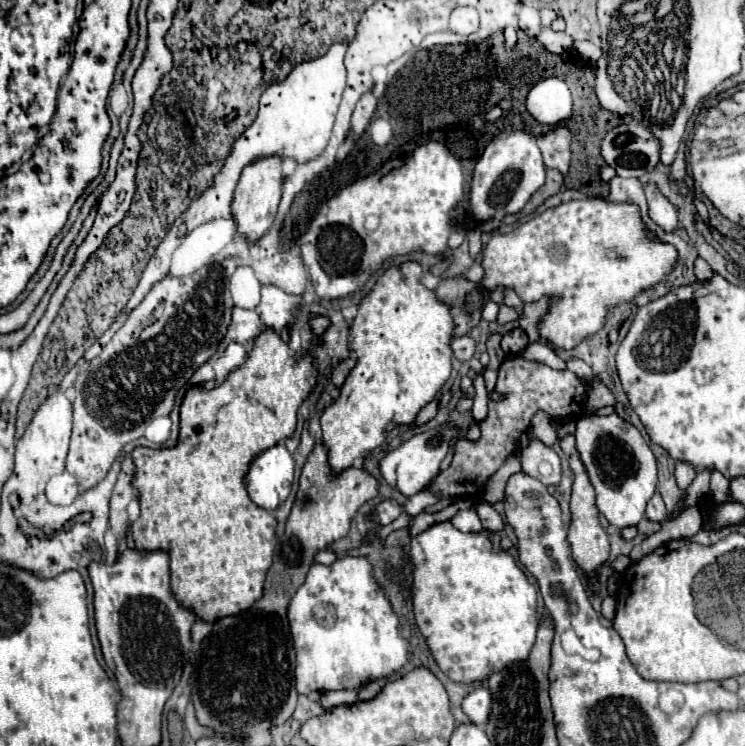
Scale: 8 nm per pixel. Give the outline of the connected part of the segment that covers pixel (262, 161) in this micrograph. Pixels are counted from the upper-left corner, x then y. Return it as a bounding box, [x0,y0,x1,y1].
[232,156,284,242]

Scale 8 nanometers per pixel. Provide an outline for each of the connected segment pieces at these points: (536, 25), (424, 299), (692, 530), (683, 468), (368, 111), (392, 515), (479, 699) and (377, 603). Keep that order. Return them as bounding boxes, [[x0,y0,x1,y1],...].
[[518,8,540,36],[320,260,454,472],[630,506,702,562],[674,462,696,492],[352,92,378,136],[374,500,402,526],[462,686,490,724],[288,558,410,694]]

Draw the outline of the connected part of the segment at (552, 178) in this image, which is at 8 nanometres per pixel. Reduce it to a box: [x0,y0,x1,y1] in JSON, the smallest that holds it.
[526,170,562,212]

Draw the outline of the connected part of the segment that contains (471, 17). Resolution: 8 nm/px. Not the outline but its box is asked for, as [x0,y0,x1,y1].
[450,6,478,34]

